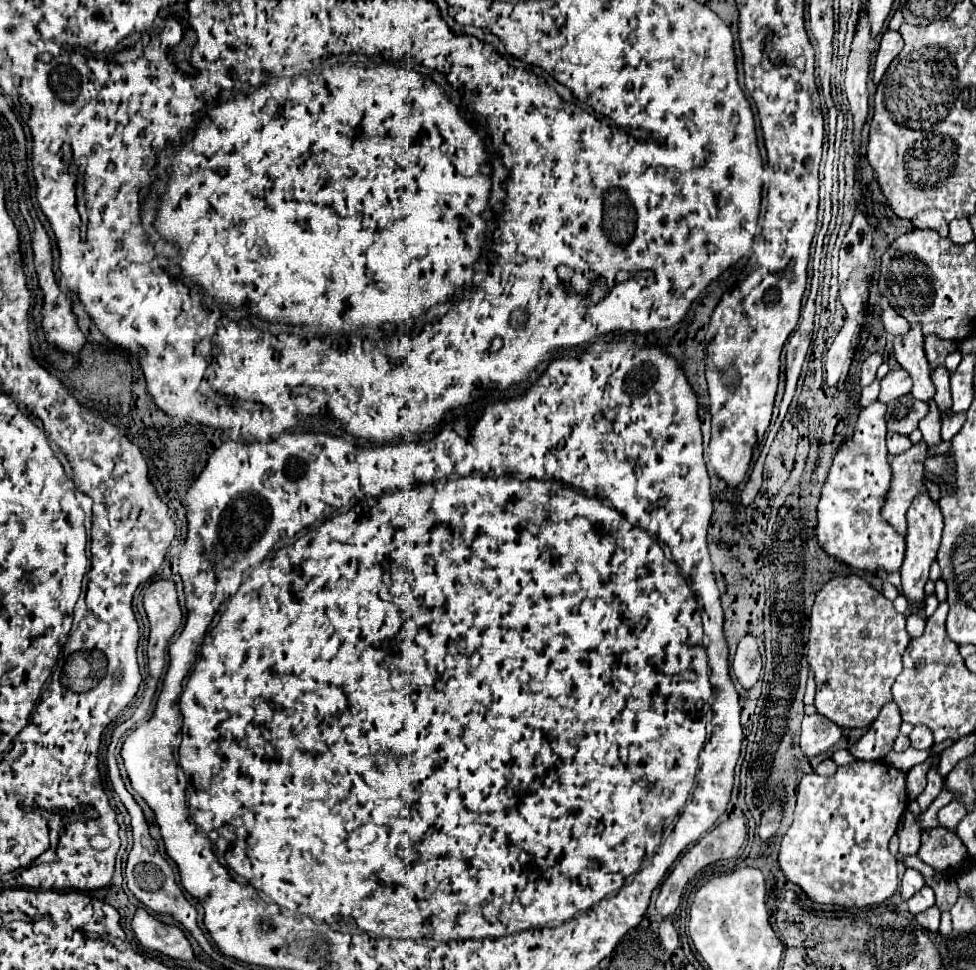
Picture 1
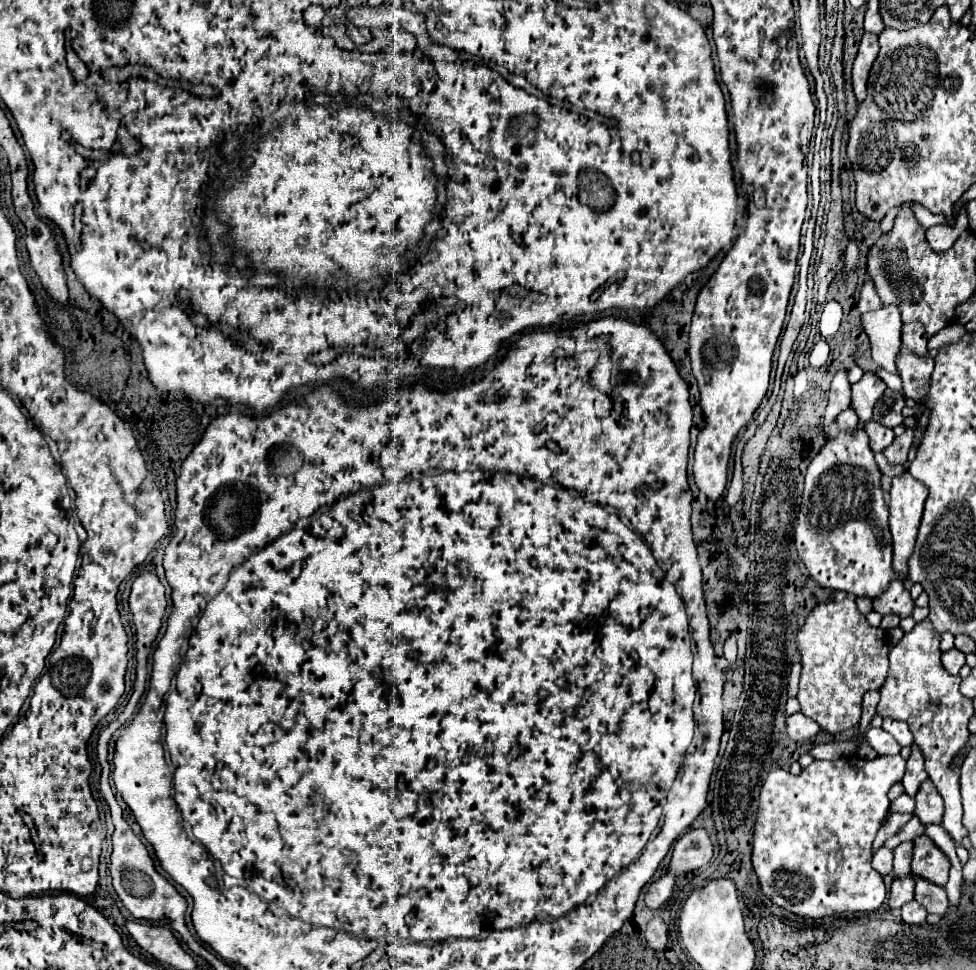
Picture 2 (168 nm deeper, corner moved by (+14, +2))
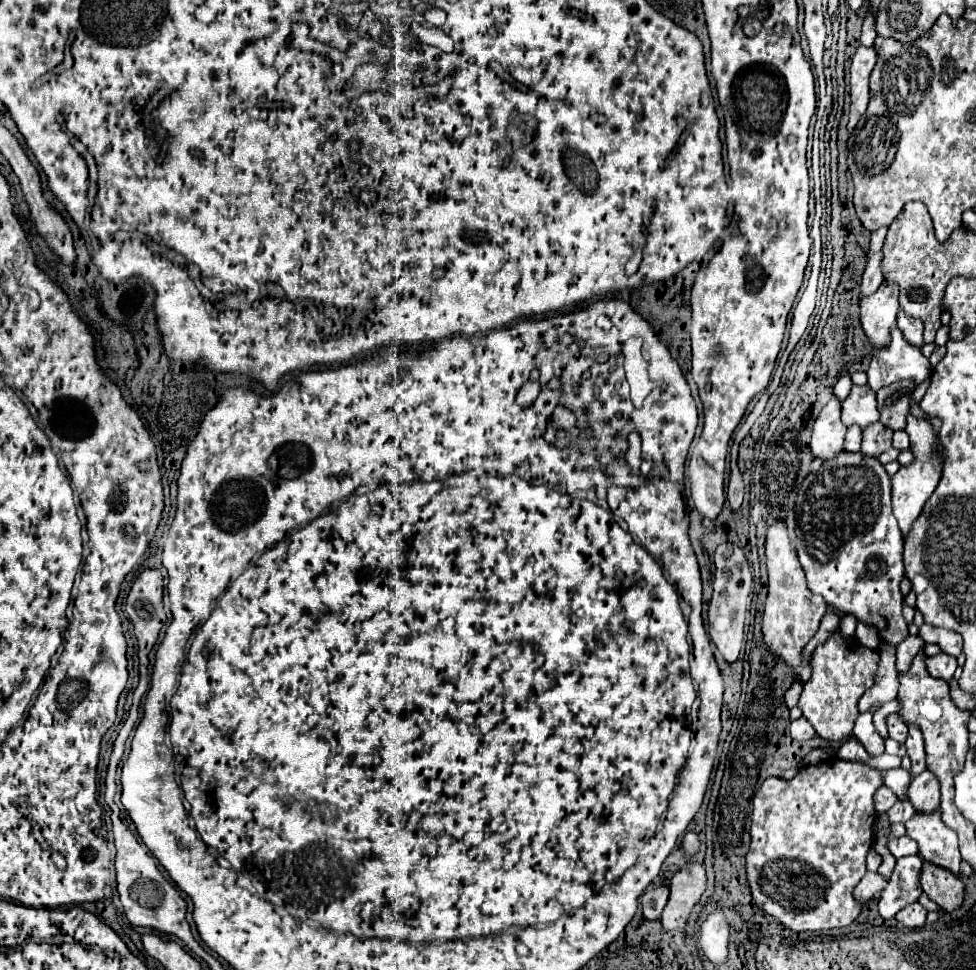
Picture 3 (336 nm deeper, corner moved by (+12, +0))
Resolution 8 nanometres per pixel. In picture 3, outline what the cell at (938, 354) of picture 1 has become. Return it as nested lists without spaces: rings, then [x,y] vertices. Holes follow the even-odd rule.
[[[900,310],[900,312],[898,312],[898,318],[896,318],[896,324],[898,324],[898,328],[900,328],[902,334],[904,334],[904,338],[906,338],[910,344],[914,344],[914,346],[918,346],[918,348],[924,344],[924,340],[922,340],[924,324],[922,324],[922,322],[918,322],[918,320],[906,316],[906,314]]]

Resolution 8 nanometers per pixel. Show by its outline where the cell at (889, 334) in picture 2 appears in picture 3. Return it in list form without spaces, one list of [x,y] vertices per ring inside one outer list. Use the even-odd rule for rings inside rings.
[[[886,282],[870,296],[860,298],[860,322],[874,348],[884,348],[890,342],[890,326],[898,314],[898,286]]]

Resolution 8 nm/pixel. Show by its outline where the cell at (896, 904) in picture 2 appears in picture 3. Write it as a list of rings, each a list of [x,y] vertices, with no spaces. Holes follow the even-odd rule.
[[[906,856],[896,860],[892,878],[882,890],[878,900],[878,912],[884,920],[894,918],[898,910],[906,908],[908,904],[914,904],[920,898],[922,894],[920,872],[922,872],[922,858]]]

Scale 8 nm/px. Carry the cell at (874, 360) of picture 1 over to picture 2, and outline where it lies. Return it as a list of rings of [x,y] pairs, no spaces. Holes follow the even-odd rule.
[[[840,370],[836,372],[834,380],[832,380],[832,388],[830,388],[830,398],[828,398],[828,408],[826,408],[826,420],[824,420],[824,430],[828,434],[828,426],[830,422],[844,410],[850,406],[850,382],[848,382],[848,372]]]

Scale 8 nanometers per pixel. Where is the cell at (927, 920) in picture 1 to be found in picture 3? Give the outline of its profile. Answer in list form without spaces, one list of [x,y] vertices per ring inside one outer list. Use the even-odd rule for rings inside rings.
[[[914,902],[914,904],[906,906],[902,912],[898,912],[894,918],[900,924],[904,924],[906,928],[920,928],[926,922],[926,910],[924,910],[924,906],[920,906],[918,902]]]

